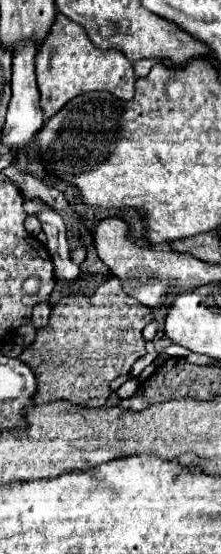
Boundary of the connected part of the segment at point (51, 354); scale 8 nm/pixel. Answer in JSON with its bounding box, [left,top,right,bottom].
[20,277,152,407]

